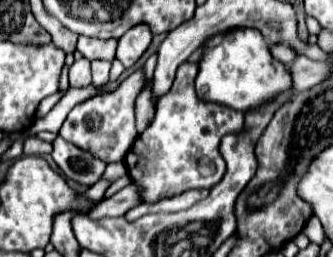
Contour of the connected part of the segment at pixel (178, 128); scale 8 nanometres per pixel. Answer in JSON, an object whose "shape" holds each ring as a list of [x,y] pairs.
{"shape":[[[184,62],[178,66],[172,88],[156,100],[156,112],[148,128],[136,138],[134,150],[126,156],[130,178],[138,186],[142,202],[158,202],[192,188],[210,188],[226,174],[224,158],[218,152],[220,140],[226,134],[240,134],[244,114],[228,106],[204,102],[196,96],[194,78],[198,76],[198,62]]]}

